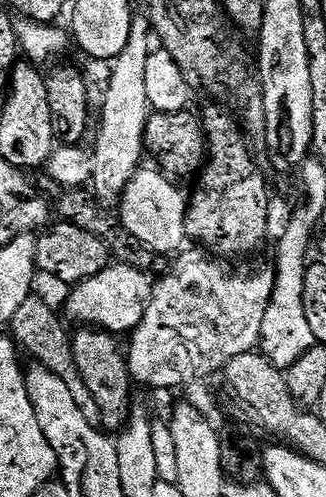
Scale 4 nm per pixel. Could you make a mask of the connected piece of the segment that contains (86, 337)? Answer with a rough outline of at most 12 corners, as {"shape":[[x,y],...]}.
{"shape":[[71,334],[75,372],[108,425],[119,426],[134,382],[117,334]]}

